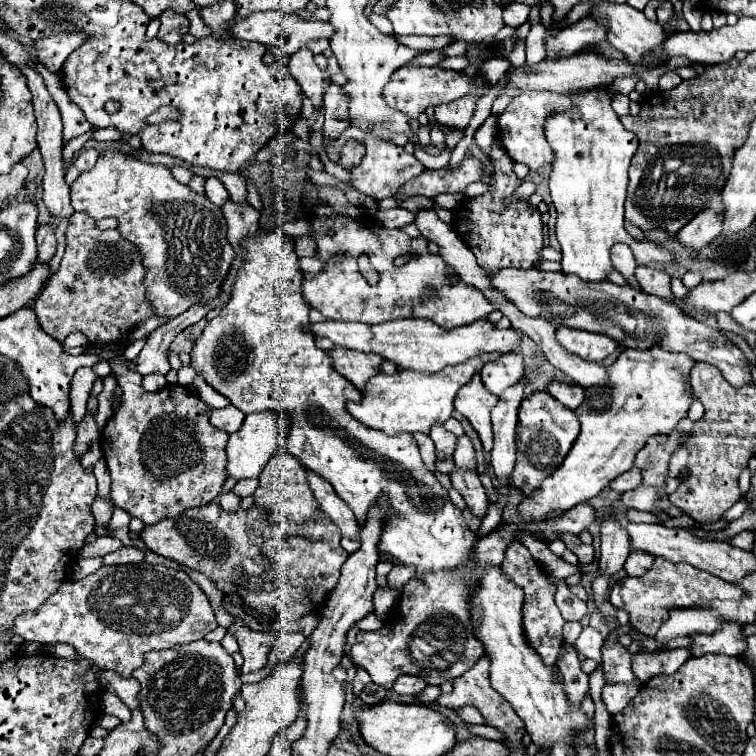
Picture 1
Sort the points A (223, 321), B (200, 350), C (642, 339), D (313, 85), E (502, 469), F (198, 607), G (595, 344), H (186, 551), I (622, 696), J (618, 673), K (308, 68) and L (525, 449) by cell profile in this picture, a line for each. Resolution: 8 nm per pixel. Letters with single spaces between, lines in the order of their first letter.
A B
C
D K
E
F
G
H
I
J
L

